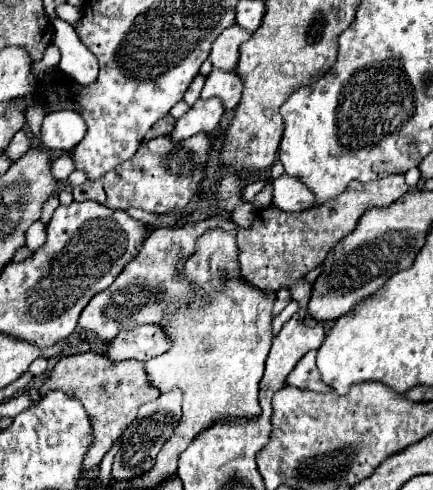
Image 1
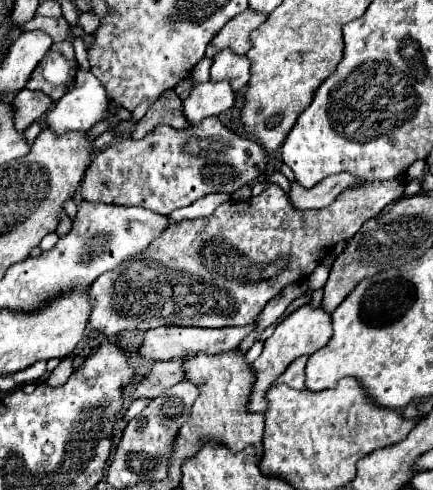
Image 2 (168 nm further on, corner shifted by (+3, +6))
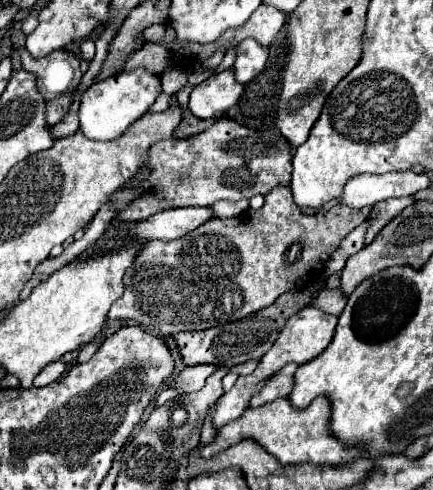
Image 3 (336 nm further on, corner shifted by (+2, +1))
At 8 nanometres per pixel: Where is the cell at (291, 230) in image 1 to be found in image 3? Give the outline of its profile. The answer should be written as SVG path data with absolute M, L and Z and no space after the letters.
M288 185L274 187L258 211L244 211L232 219L210 219L170 243L148 243L134 259L124 275L124 295L110 307L110 321L132 319L138 327L170 337L178 331L198 331L206 327L220 327L222 323L244 319L272 305L282 293L292 289L304 289L322 277L324 263L340 247L342 239L368 219L372 207L350 209L342 205L330 207L326 213L304 215L294 203Z

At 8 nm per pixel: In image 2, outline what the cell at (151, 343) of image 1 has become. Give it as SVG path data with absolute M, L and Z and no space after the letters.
M257 324L233 326L233 328L181 328L181 326L161 326L145 332L143 346L139 348L139 356L147 360L177 360L185 354L221 354L235 350L243 338L255 330Z

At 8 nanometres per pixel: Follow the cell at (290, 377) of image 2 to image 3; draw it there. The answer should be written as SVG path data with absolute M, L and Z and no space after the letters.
M290 363L288 367L284 367L282 371L278 371L278 375L274 375L264 391L260 391L260 395L256 395L252 401L250 401L250 407L260 407L264 403L270 403L278 397L288 397L292 393L292 387L294 387L294 373L296 373L298 365L296 363Z

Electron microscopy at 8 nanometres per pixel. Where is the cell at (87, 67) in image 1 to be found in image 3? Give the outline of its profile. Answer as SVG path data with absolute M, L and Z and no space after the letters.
M130 71L130 73L118 73L112 75L104 81L94 83L88 87L82 95L78 119L80 119L80 129L88 139L98 139L98 141L108 141L126 131L130 123L140 119L146 109L156 101L160 95L160 77L150 75L150 71Z

